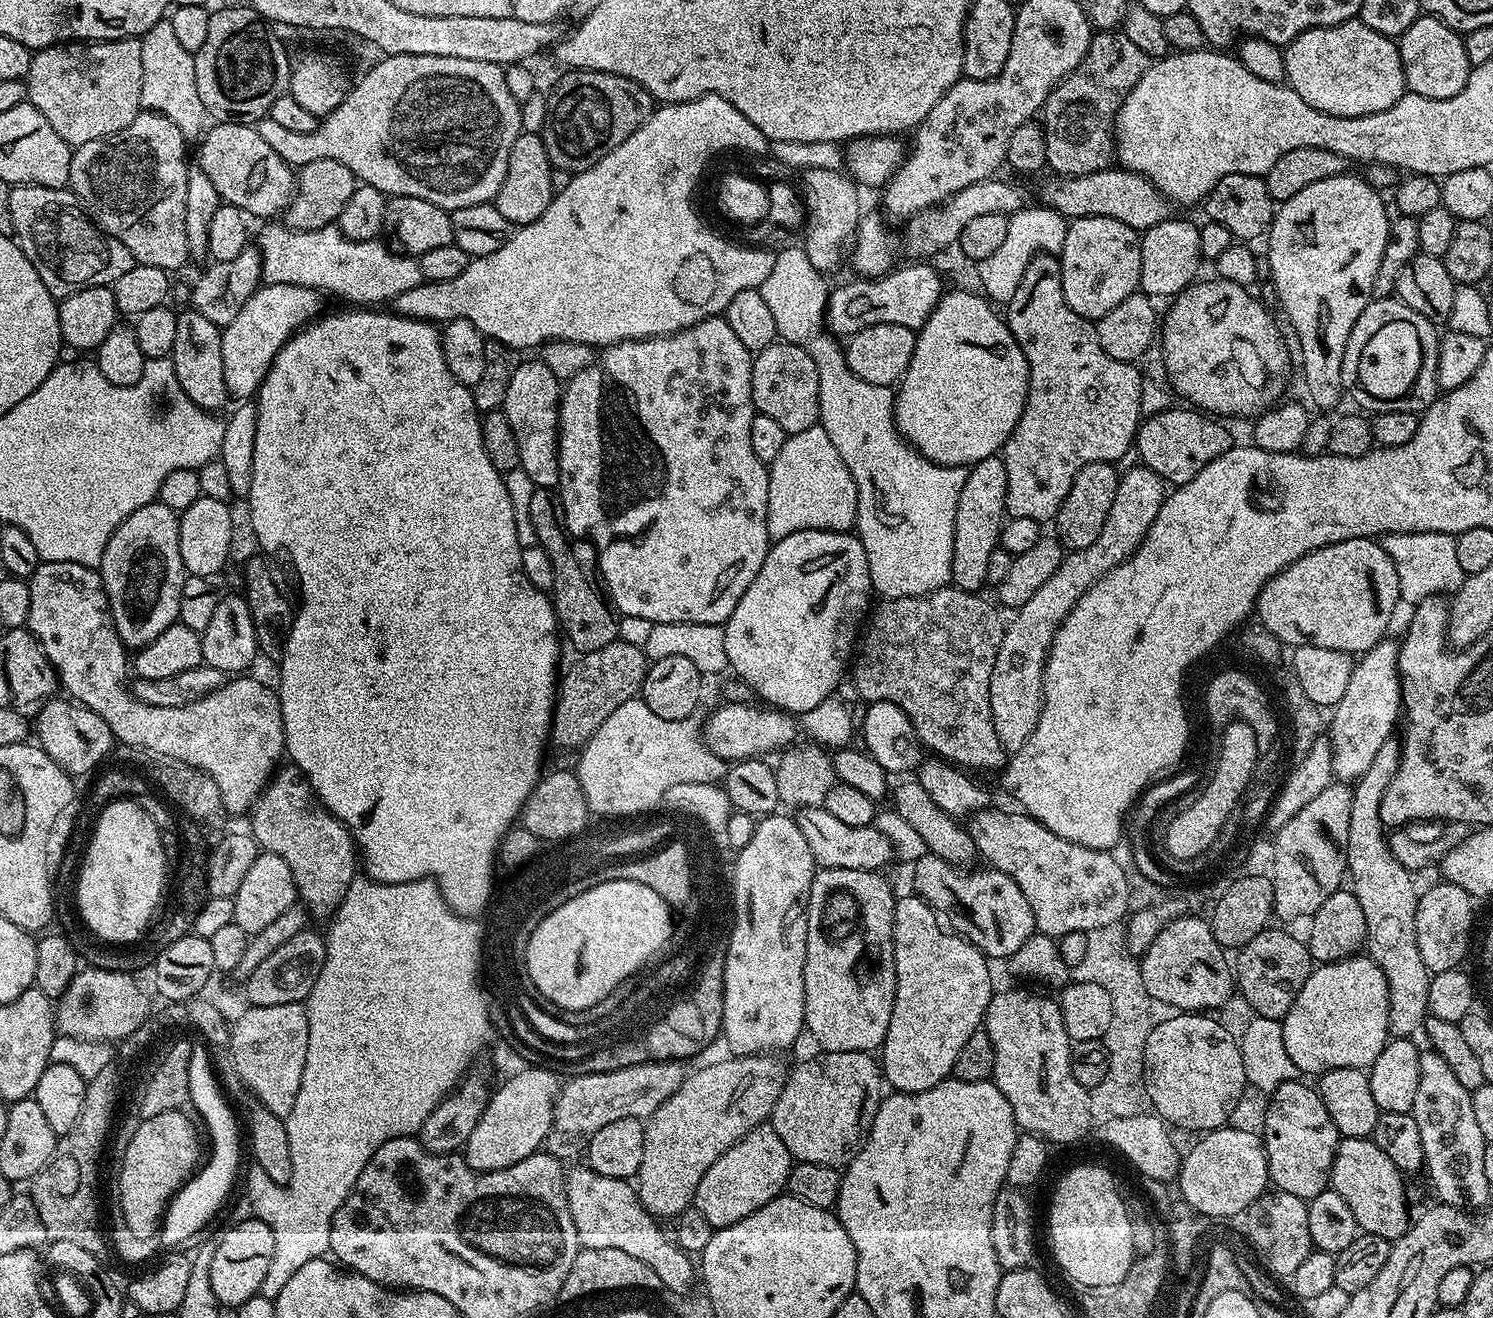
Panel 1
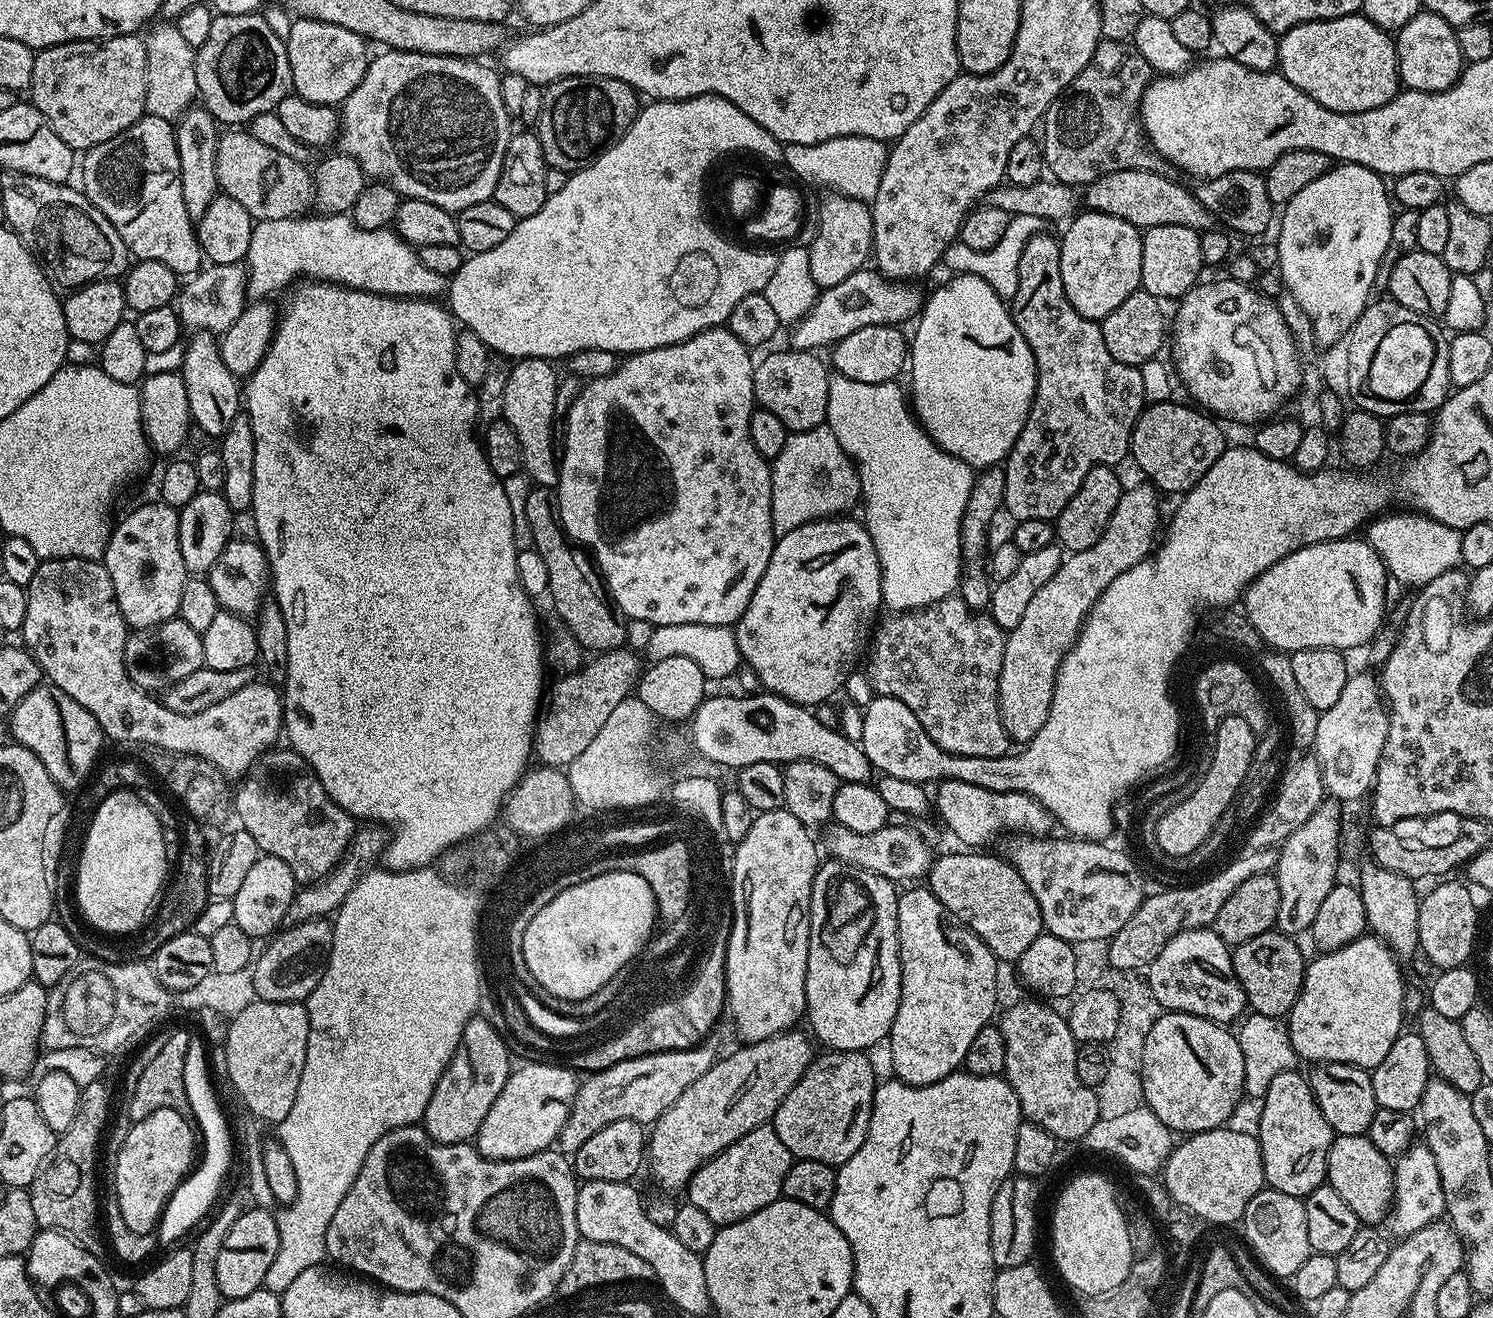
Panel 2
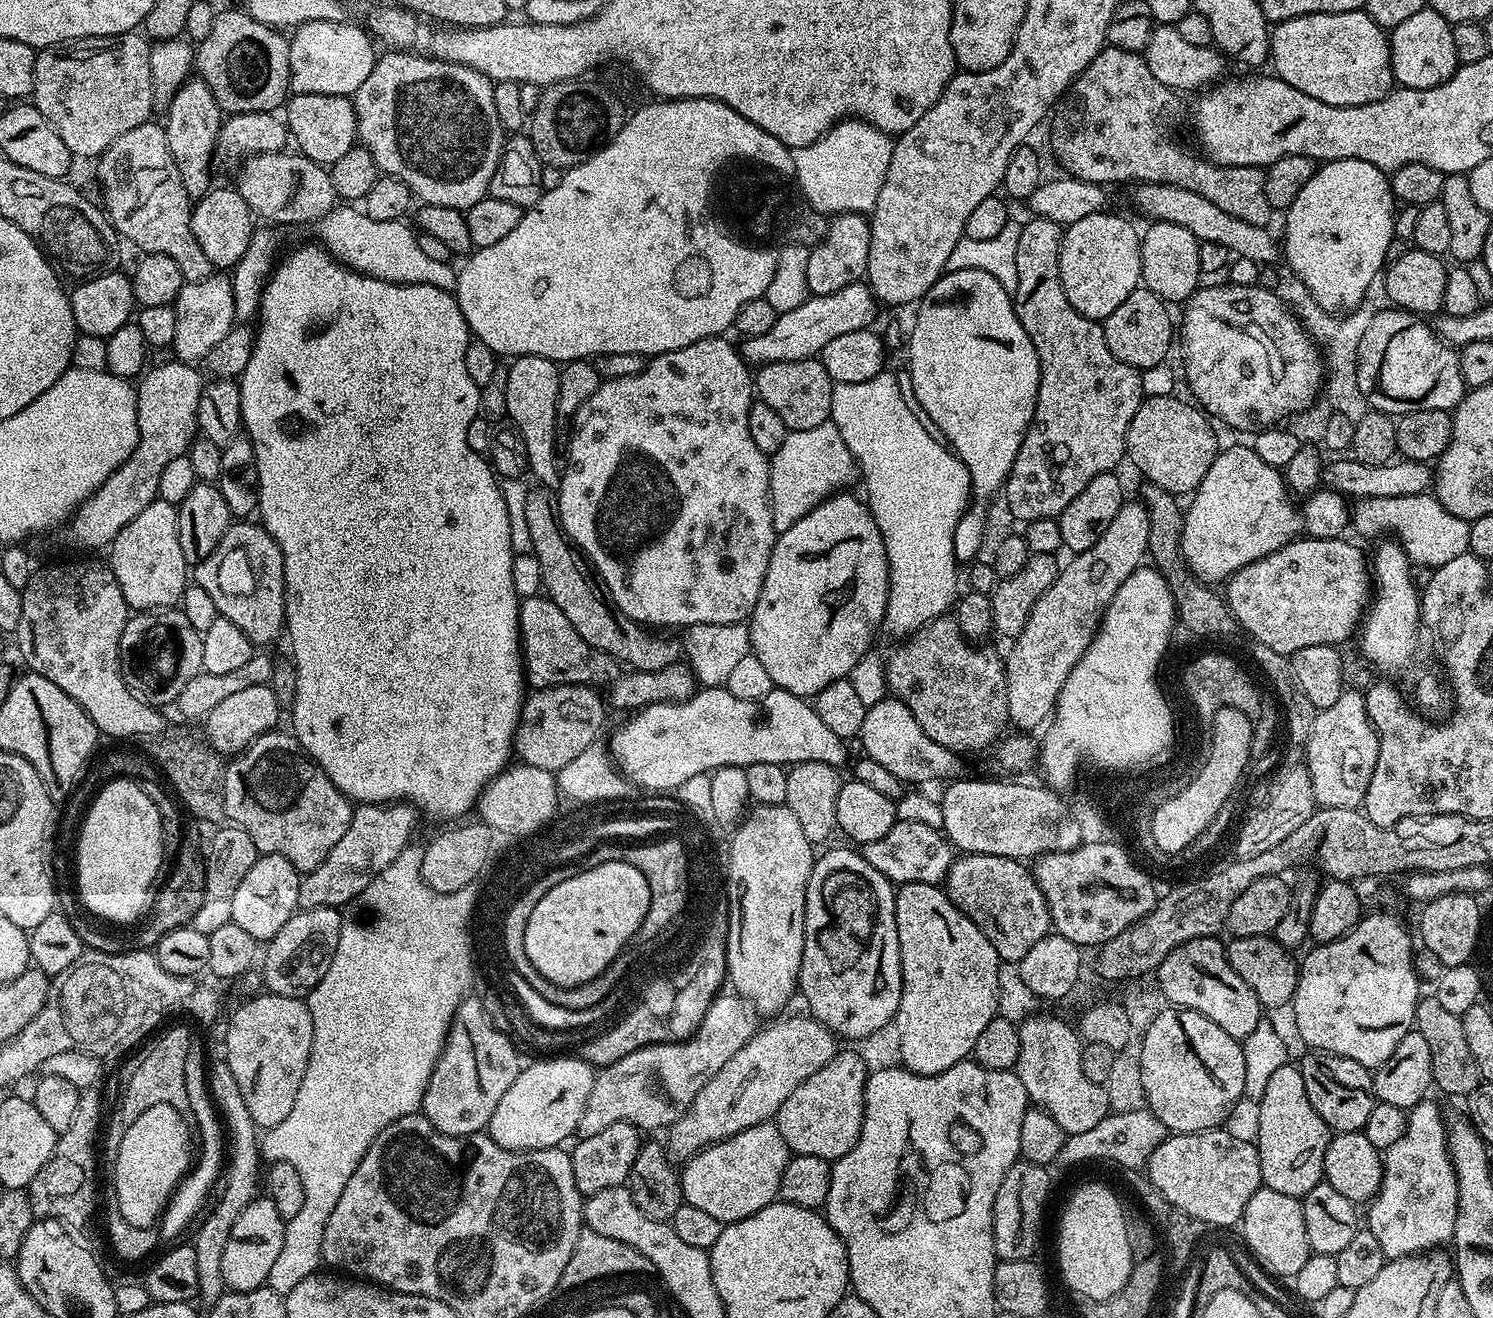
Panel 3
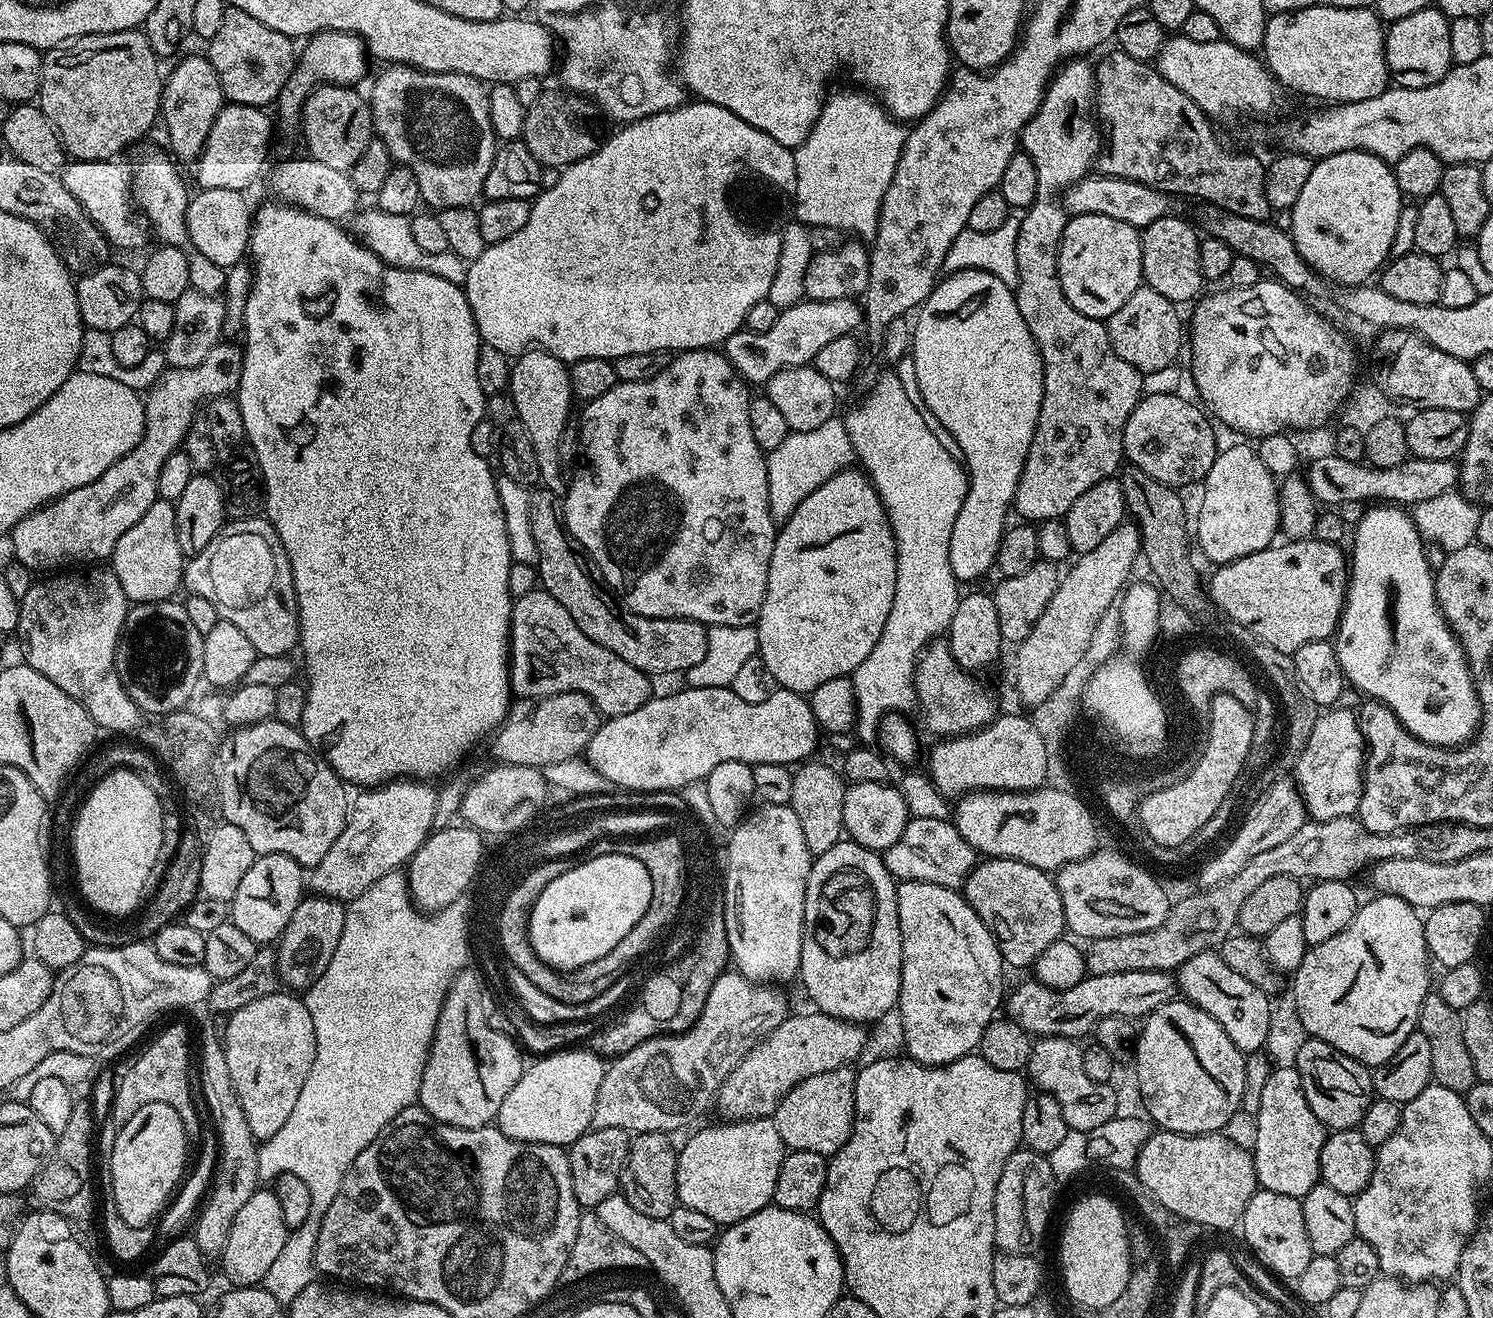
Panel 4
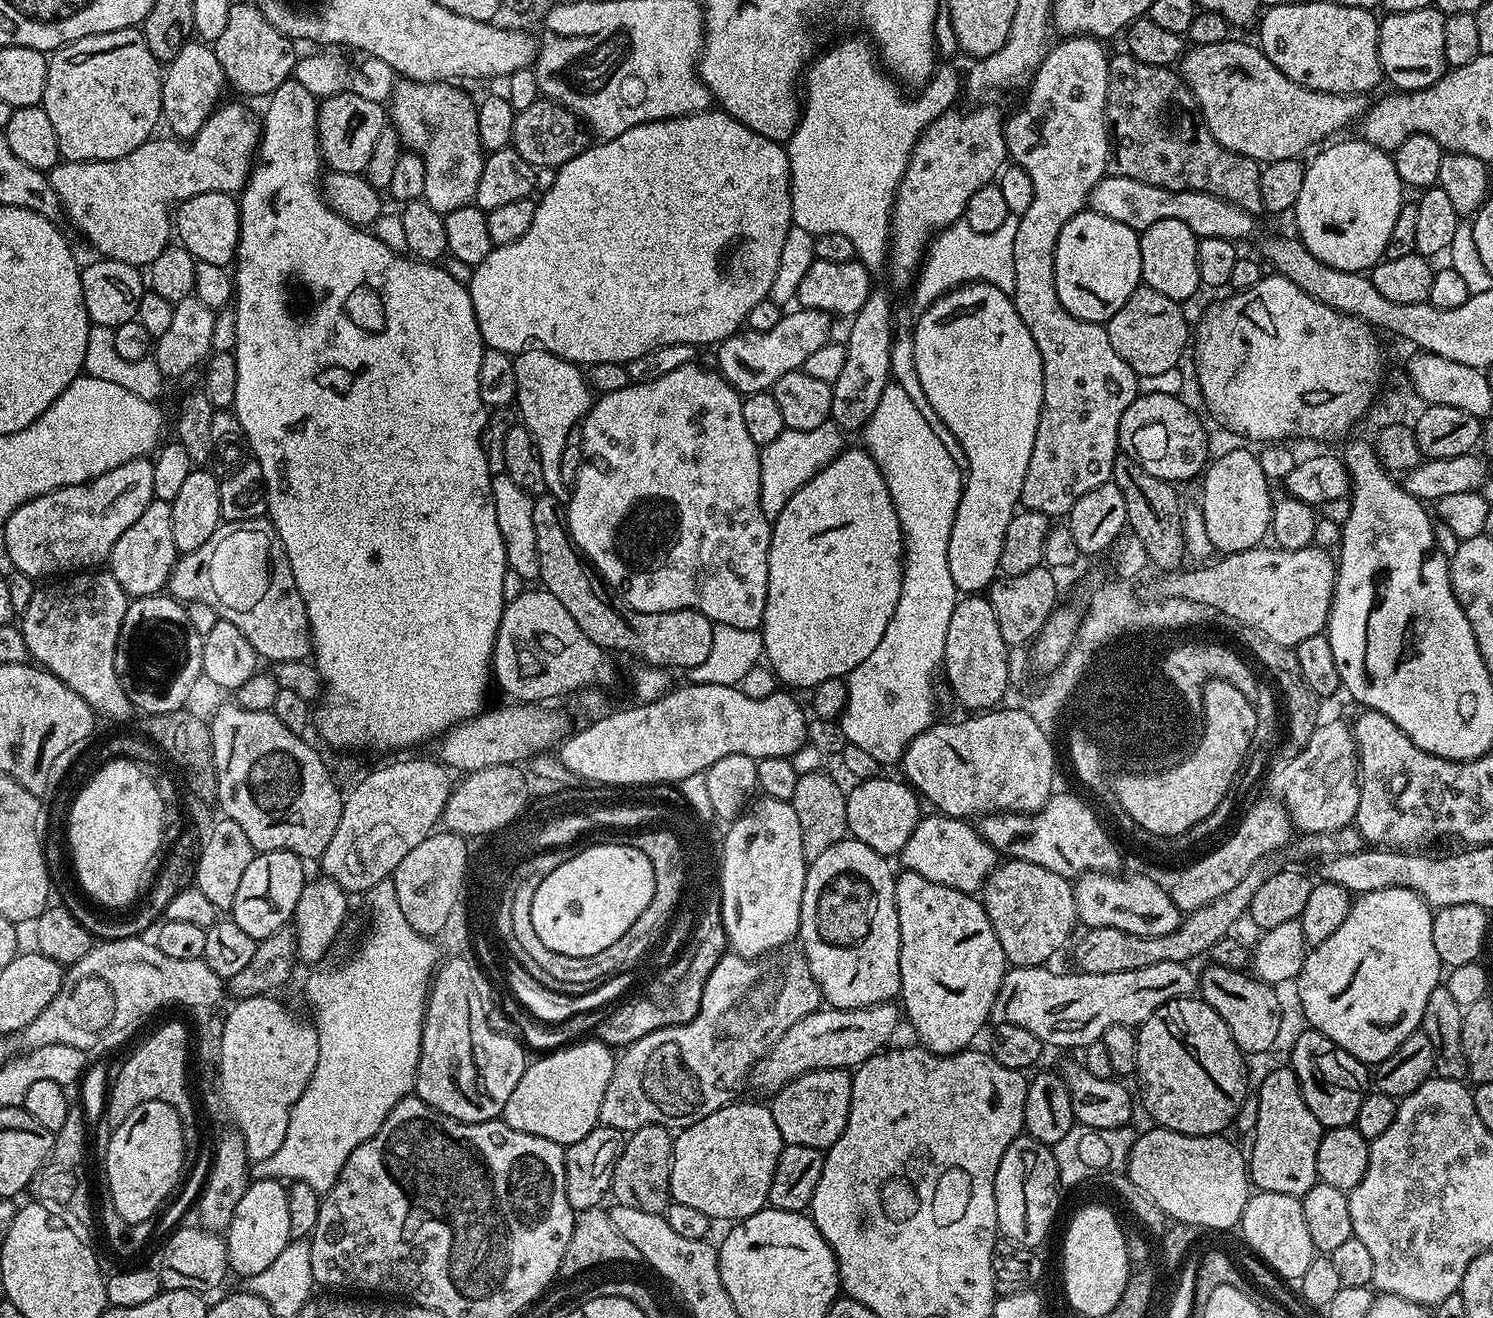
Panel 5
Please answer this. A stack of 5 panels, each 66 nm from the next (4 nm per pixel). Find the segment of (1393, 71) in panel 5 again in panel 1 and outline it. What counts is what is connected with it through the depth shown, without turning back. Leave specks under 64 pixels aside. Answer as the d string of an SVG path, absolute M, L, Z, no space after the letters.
M1421 14L1414 26L1410 26L1410 30L1398 37L1398 47L1404 67L1404 87L1407 91L1422 98L1441 100L1454 98L1454 94L1458 94L1458 90L1466 86L1470 65L1466 58L1463 35L1446 26L1437 16Z

